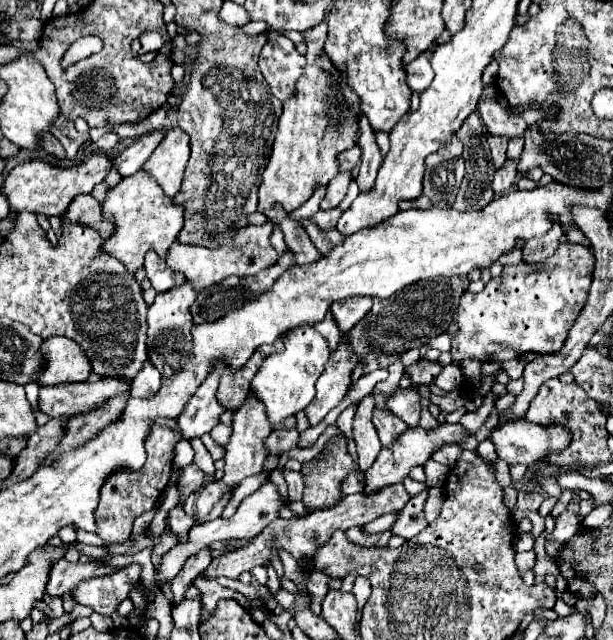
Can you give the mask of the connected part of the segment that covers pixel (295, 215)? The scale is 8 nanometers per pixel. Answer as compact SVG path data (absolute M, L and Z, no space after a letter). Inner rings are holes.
M325 184L325 186L317 186L316 190L308 201L306 201L297 210L289 213L290 217L300 222L301 219L309 218L315 214L315 212L319 211L321 198L325 196L325 190L327 190L327 184Z

